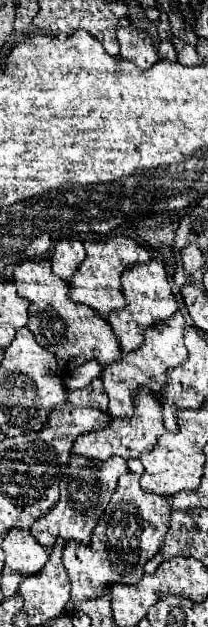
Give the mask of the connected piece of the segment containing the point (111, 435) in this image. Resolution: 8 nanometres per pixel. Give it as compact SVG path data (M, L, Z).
M140 388L134 396L134 408L136 408L136 416L132 416L130 420L110 418L108 430L80 434L74 442L72 454L86 456L86 458L98 458L98 460L106 460L110 456L122 456L128 460L128 458L138 458L144 452L150 452L150 448L156 444L158 436L166 432L164 416L162 416L162 412L164 412L162 402L158 400L158 396L152 390Z

